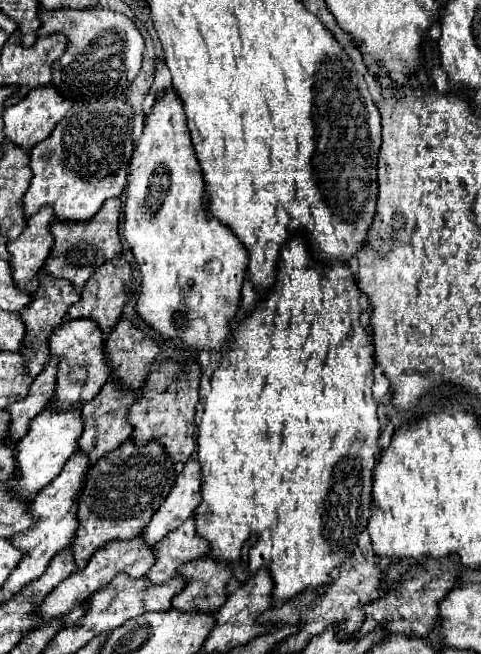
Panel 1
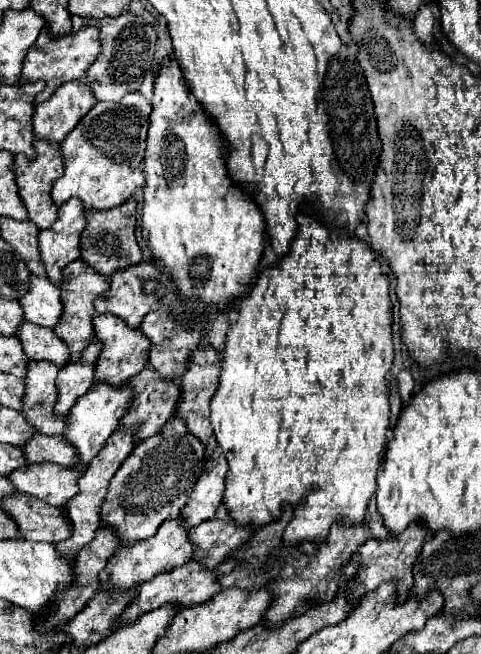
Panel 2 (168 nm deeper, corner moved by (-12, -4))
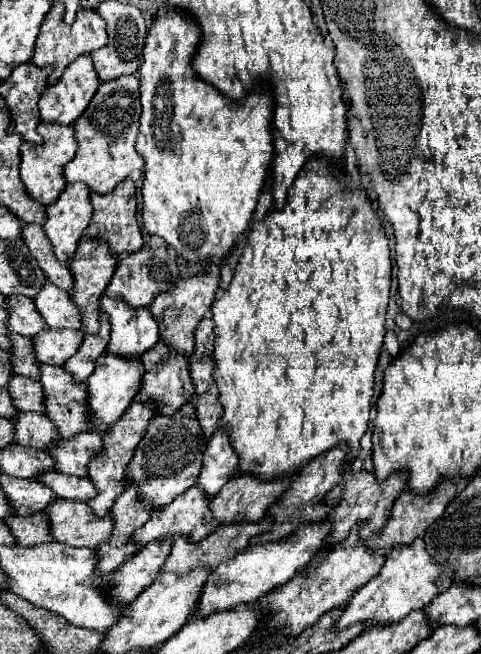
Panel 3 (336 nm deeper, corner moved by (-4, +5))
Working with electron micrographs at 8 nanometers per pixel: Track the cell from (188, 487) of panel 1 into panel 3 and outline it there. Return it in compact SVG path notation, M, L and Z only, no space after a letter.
M216 429L204 453L204 465L198 477L198 487L204 489L208 495L216 495L222 485L238 473L238 461L240 457L232 449L228 435L222 429Z

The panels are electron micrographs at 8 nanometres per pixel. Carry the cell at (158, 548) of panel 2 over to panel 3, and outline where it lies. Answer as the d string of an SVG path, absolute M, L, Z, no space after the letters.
M192 487L188 489L188 493L182 493L180 497L176 497L176 501L172 501L172 505L164 505L164 509L156 509L156 513L152 513L150 521L140 527L132 541L138 543L138 545L146 545L150 541L156 541L160 537L180 537L180 535L186 535L190 537L191 541L200 541L206 538L210 533L219 526L219 522L214 519L210 509L208 509L208 501L210 501L210 495L206 495L204 491L200 491L200 487Z

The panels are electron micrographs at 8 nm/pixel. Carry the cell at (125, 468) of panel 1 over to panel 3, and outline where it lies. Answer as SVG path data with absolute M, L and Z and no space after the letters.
M192 403L182 405L174 415L156 415L140 445L136 447L134 459L128 465L130 481L136 481L142 491L142 501L148 501L154 509L168 505L176 495L196 485L196 477L202 469L202 457L206 451L206 441L202 429L196 421L196 411Z

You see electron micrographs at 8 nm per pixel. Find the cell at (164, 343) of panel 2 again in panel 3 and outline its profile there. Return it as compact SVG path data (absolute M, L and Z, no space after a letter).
M212 263L206 271L194 275L190 279L182 279L170 291L160 293L154 299L154 303L150 305L150 311L152 311L154 319L160 325L166 325L166 329L162 329L162 339L170 347L174 347L176 351L184 353L186 357L190 357L192 351L194 351L194 331L196 331L198 323L202 321L202 317L206 315L206 311L212 307L218 283L220 283L220 265Z

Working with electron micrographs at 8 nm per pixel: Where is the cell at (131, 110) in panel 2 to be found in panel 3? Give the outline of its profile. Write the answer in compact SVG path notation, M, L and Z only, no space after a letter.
M132 73L100 85L86 113L82 113L82 117L74 123L80 147L76 157L64 167L64 177L68 183L82 181L96 193L110 193L120 181L144 169L144 159L140 159L140 153L134 147L140 125L138 83L138 77Z

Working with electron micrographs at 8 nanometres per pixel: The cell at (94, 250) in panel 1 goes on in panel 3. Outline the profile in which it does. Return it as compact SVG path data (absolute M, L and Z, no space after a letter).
M126 179L120 185L116 185L116 189L112 193L100 195L100 193L92 193L92 205L94 205L94 215L90 221L90 227L86 229L88 237L98 237L98 239L106 239L112 253L116 255L126 255L132 251L142 249L144 245L144 237L136 219L136 209L138 209L138 201L136 201L136 185L134 181Z

